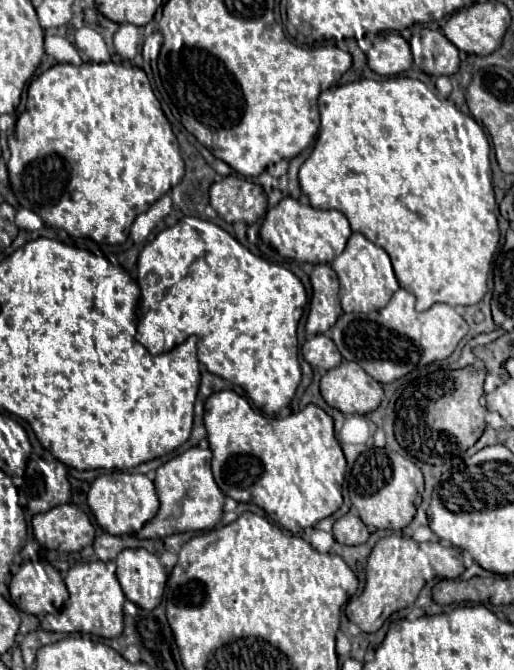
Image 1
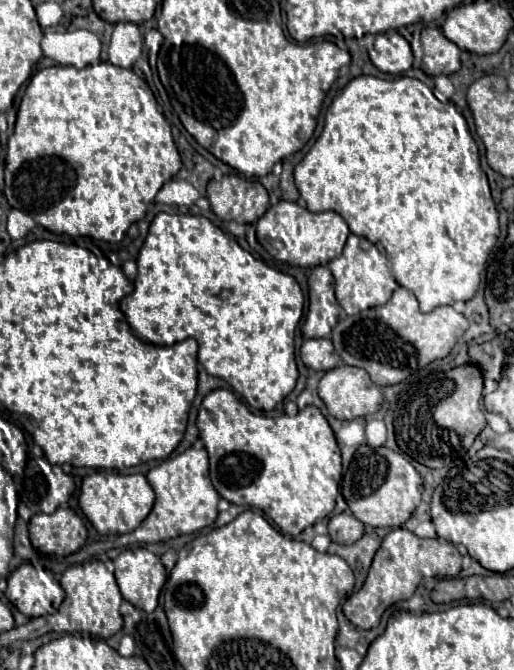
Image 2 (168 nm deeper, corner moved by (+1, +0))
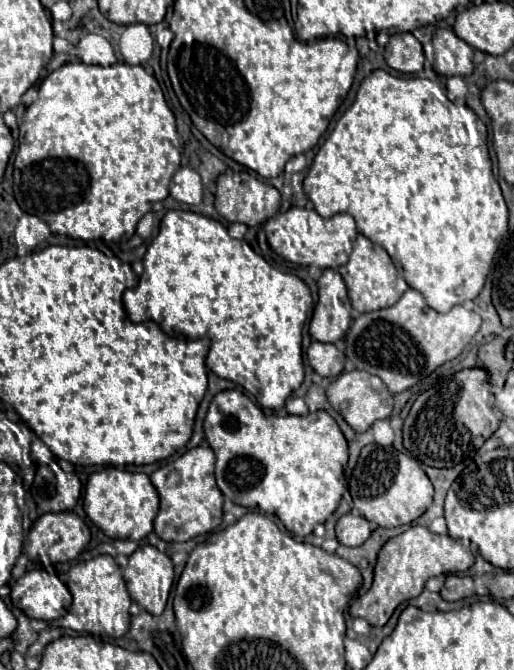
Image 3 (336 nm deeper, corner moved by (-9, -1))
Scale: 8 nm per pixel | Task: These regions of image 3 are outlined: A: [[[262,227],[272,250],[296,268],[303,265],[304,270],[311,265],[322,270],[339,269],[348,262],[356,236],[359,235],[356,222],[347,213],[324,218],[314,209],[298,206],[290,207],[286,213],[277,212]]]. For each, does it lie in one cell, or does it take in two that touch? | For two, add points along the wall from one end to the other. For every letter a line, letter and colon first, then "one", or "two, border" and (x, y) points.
A: one

